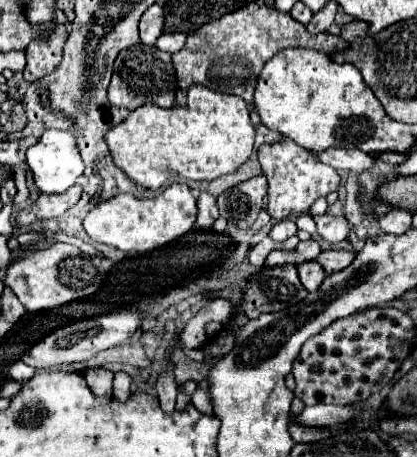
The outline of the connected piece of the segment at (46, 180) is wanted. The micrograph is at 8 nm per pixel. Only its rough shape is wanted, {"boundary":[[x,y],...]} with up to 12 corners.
{"boundary":[[49,129],[27,149],[41,193],[63,193],[85,165],[77,139]]}

